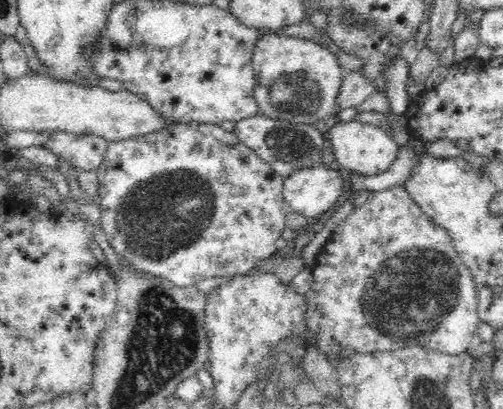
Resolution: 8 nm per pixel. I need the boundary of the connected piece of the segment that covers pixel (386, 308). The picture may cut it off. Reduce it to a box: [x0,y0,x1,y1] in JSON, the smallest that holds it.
[305,186,481,355]

